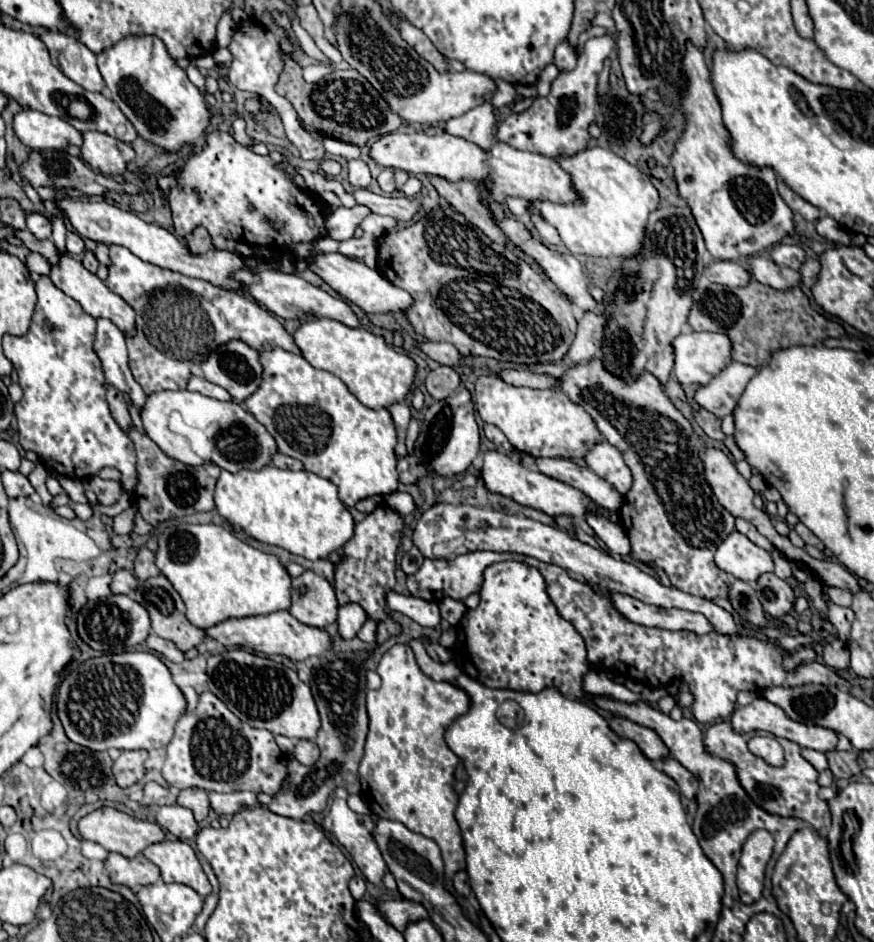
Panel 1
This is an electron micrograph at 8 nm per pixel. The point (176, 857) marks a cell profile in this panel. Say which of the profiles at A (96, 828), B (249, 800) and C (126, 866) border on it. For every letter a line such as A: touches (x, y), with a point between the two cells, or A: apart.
A: touches (152, 844)
B: apart
C: touches (153, 864)

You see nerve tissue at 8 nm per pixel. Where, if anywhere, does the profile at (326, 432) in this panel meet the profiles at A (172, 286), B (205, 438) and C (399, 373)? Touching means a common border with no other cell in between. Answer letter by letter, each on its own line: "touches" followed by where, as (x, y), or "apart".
A: touches (281, 348)
B: touches (262, 425)
C: touches (343, 383)

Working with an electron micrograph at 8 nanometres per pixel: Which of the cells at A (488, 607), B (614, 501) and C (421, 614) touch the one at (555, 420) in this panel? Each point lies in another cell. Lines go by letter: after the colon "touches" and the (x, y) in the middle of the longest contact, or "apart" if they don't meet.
A: apart
B: touches (557, 457)
C: apart

